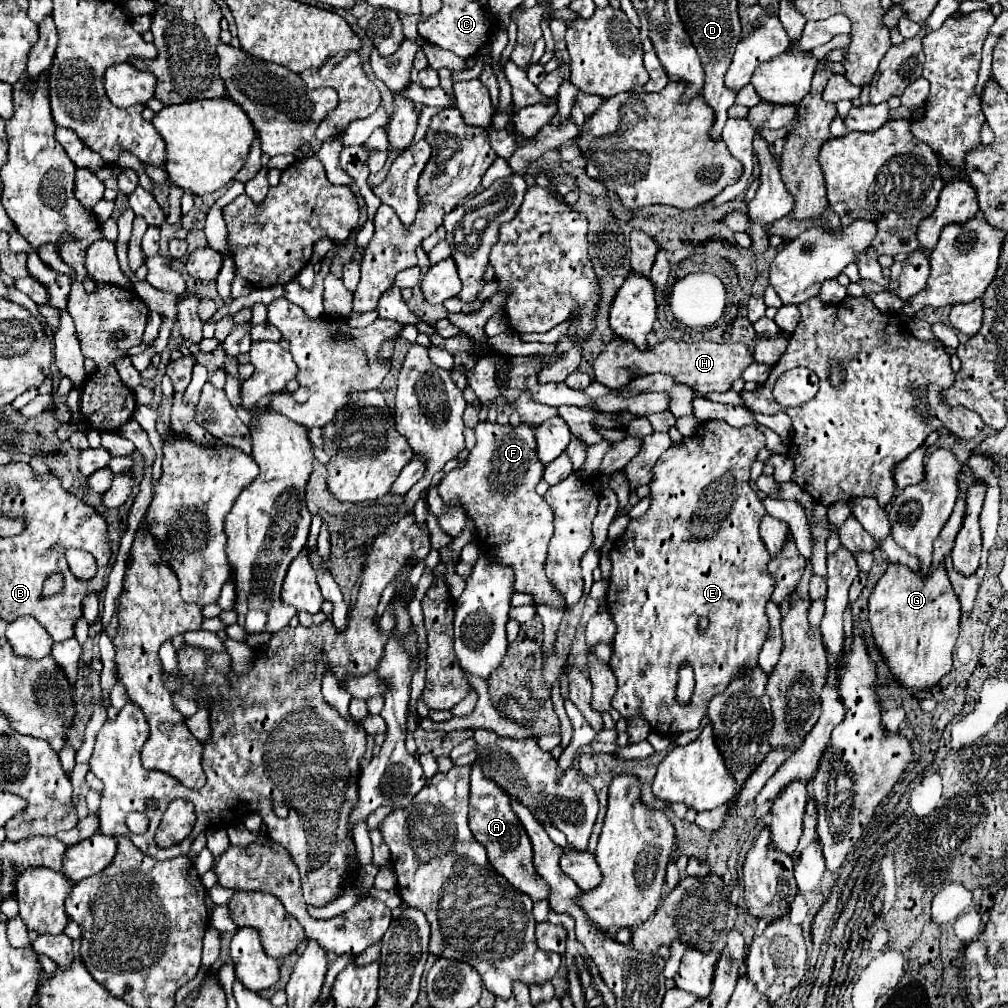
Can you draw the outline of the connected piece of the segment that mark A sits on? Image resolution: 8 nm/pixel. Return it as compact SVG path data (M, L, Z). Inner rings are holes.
M475 763L471 773L471 797L469 797L469 827L473 831L473 837L487 849L489 863L495 867L497 873L501 873L515 889L529 895L533 901L543 901L549 897L549 885L537 875L533 869L533 849L529 835L525 833L523 825L517 821L517 815L511 809L509 797L505 791L493 781L485 779L481 775L481 767Z

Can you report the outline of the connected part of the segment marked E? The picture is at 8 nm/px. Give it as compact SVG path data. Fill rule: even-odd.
M705 421L699 425L697 433L685 439L685 445L673 445L671 449L667 449L663 453L661 459L657 459L657 463L653 465L653 477L649 481L649 489L651 489L651 505L647 509L645 515L641 515L639 519L631 519L631 525L625 529L623 537L619 541L615 541L615 545L609 551L609 559L611 559L611 577L609 577L609 589L607 589L607 605L609 605L609 613L613 615L613 621L617 625L617 633L613 639L613 655L609 659L609 667L617 677L617 693L613 697L613 707L621 713L621 717L625 719L633 719L633 717L641 717L651 725L651 731L671 737L671 735L679 735L685 731L693 731L699 727L701 719L707 715L707 705L709 701L717 695L723 693L727 689L727 685L739 675L741 669L753 669L757 667L757 657L761 651L761 645L765 643L765 637L769 633L769 619L765 613L765 605L775 589L775 579L769 575L767 571L767 549L759 537L759 523L761 517L765 515L765 507L761 503L761 499L757 493L749 487L749 465L757 459L757 451L765 447L765 437L755 429L755 427L743 427L743 429L735 429L729 427L723 421ZM701 617L709 619L709 625L705 631L697 629L697 621ZM683 665L691 665L695 671L695 691L691 697L689 705L679 705L675 701L675 687L677 687L677 673L679 667Z

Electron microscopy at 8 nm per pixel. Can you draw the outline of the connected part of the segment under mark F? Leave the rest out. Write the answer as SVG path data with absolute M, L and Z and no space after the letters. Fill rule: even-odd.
M479 423L475 427L477 443L463 467L443 477L439 495L443 501L461 499L469 517L479 531L479 543L495 561L513 567L515 589L535 595L535 603L565 607L563 597L549 585L543 565L547 543L553 535L553 509L535 493L543 477L543 465L537 461L533 427L519 425L517 429L497 423Z

